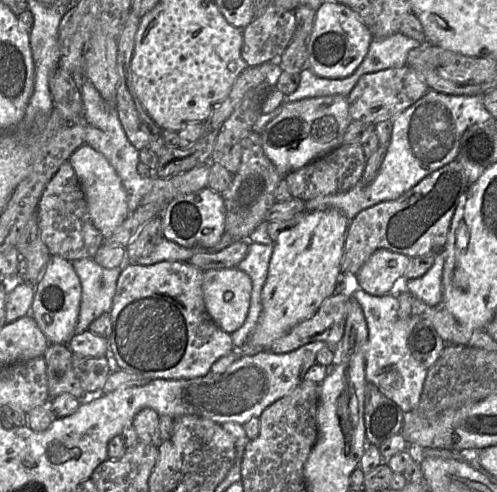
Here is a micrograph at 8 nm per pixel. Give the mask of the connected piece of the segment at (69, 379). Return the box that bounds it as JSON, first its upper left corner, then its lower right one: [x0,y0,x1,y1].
[43,344,85,399]

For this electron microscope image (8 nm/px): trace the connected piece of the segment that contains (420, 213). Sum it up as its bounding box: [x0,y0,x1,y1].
[342,159,469,274]

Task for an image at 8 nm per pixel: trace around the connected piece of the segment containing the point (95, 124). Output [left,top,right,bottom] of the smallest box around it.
[81,82,156,215]

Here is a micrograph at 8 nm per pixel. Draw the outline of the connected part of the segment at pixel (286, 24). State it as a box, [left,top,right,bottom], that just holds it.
[241,4,296,67]

